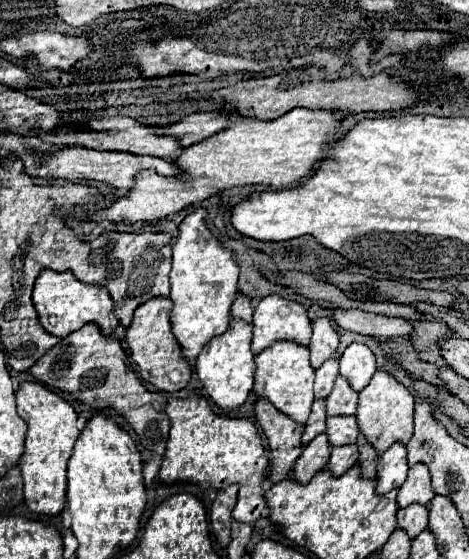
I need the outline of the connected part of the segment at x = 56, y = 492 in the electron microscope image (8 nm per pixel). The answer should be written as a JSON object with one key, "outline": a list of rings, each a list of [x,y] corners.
{"outline":[[[38,382],[20,384],[20,388],[16,390],[16,406],[18,416],[28,424],[24,454],[20,456],[24,500],[30,512],[58,514],[66,504],[66,464],[72,454],[72,446],[80,434],[76,426],[78,414],[68,400]]]}

